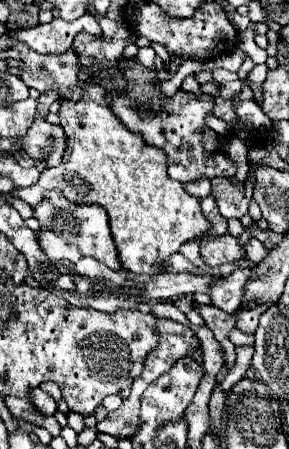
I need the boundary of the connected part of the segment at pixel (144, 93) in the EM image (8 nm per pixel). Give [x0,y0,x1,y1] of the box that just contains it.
[110,64,236,182]

